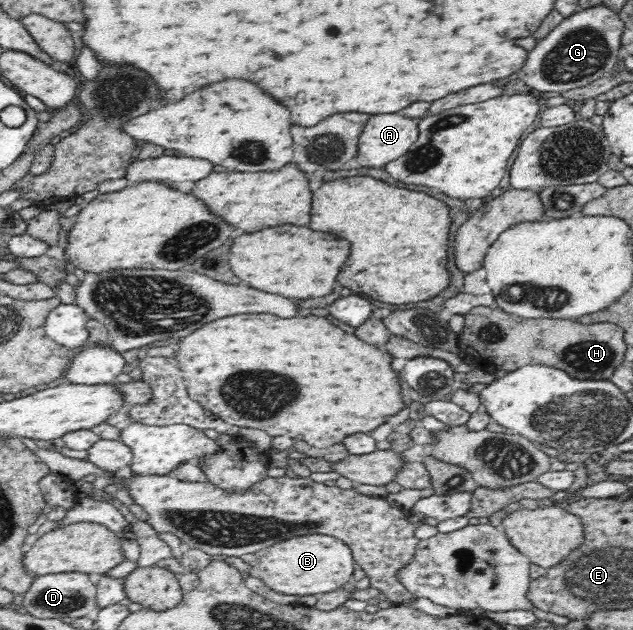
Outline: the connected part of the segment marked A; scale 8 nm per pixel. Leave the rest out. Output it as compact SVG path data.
M398 113L375 115L359 135L356 160L363 167L381 167L405 154L418 137L415 119Z

